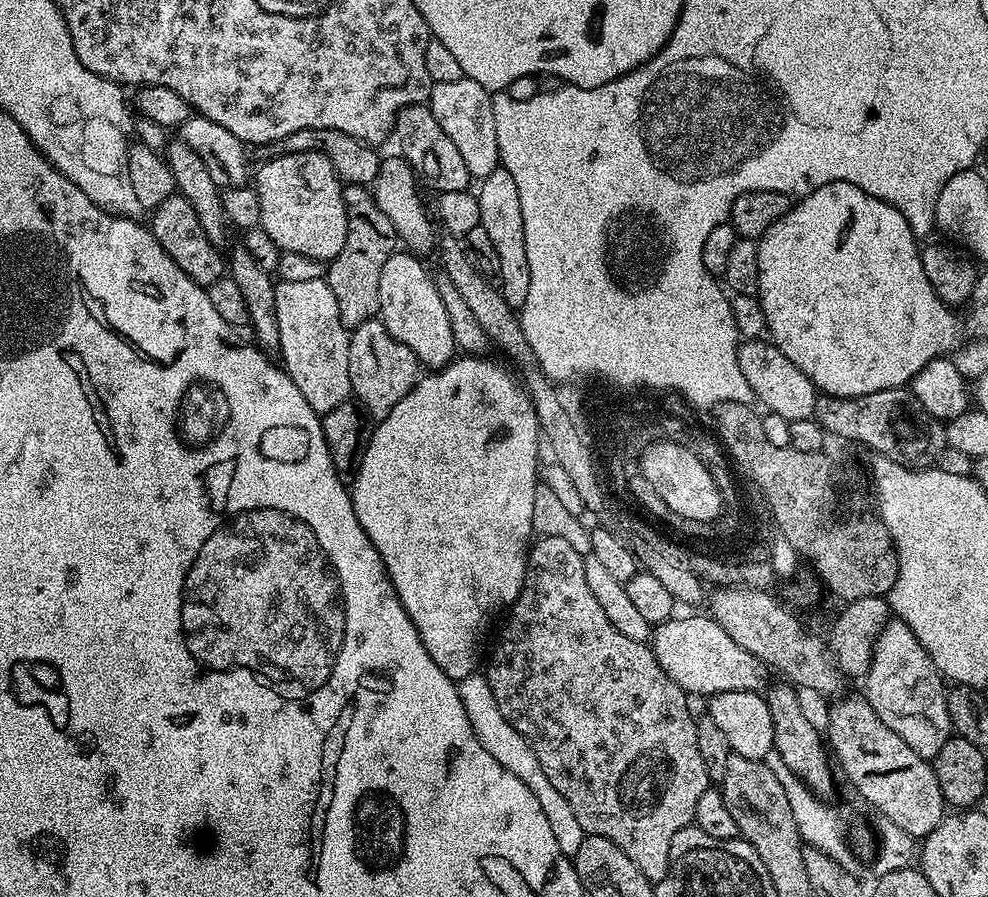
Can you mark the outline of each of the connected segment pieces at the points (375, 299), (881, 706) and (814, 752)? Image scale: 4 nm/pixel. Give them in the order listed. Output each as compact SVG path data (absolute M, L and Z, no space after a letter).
M344 184L342 188L348 229L346 242L342 242L342 250L326 268L326 279L334 294L334 302L338 302L338 314L345 328L357 328L362 322L377 319L380 310L378 286L382 278L382 266L398 244L394 230L394 222L382 214L371 191L362 184Z
M899 618L889 619L883 630L877 634L872 647L872 661L868 675L863 677L863 695L868 705L914 750L919 756L931 758L942 750L942 746L953 735L952 719L948 713L946 684L934 666L930 654L914 638L910 626Z
M781 683L782 684L774 685L772 689L769 687L766 692L770 718L772 719L772 726L774 728L772 746L775 755L780 756L782 762L786 762L786 766L789 770L793 772L815 796L828 798L828 795L832 792L833 765L830 763L829 755L826 753L826 746L822 741L821 729L819 732L819 730L808 721L808 716L804 713L803 706L800 705L799 695L801 695L801 693L797 691L791 683Z

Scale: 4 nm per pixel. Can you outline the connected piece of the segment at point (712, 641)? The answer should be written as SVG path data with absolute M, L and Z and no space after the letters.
M703 615L684 616L681 620L679 618L664 620L651 629L650 647L656 656L658 666L662 666L662 670L685 693L693 692L711 698L717 696L719 692L729 692L730 690L760 692L765 687L764 679L770 675L767 664L754 658L754 654L750 654L750 650L742 650L742 646L738 646L738 642L734 642L734 638L730 638L730 634L726 634L726 630L722 630L722 626L718 626L718 622L714 622L711 615Z

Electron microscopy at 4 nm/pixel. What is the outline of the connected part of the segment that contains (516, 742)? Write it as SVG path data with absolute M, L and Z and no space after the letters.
M469 678L463 681L462 706L466 706L466 714L470 718L470 726L478 742L482 742L482 746L486 746L486 750L494 754L494 758L498 758L498 762L506 770L510 770L510 774L522 778L522 782L530 786L534 798L538 798L538 806L542 806L542 814L546 814L546 819L550 822L550 830L554 830L554 838L558 838L558 850L562 850L562 854L569 858L575 857L576 848L582 846L586 834L582 826L576 824L574 810L570 810L566 798L562 798L562 794L558 794L558 790L550 786L550 778L542 774L542 766L538 766L534 750L526 742L526 738L522 738L518 730L514 730L514 726L510 726L510 722L504 719L502 713L496 711L494 690L488 688L487 679L476 679Z

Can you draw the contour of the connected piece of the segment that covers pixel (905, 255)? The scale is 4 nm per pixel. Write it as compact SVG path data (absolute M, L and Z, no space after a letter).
M830 182L818 190L809 192L807 196L799 197L789 207L788 212L782 218L778 218L778 222L774 222L774 226L770 226L770 230L766 230L764 235L759 237L756 249L760 275L758 299L768 323L767 335L771 343L780 348L782 354L786 354L786 358L790 358L790 362L794 362L794 366L798 366L798 370L802 370L802 374L806 374L806 378L810 378L812 385L823 395L855 398L874 394L878 390L911 385L912 380L922 370L922 366L955 353L956 349L965 343L963 322L952 313L955 311L949 305L942 302L942 298L938 298L934 286L930 286L926 278L926 270L922 270L920 261L922 248L918 238L910 230L910 222L906 222L906 218L902 218L902 214L894 206L866 194L866 190L850 182Z

